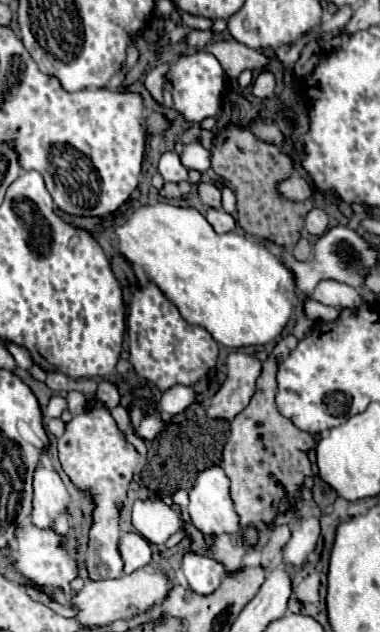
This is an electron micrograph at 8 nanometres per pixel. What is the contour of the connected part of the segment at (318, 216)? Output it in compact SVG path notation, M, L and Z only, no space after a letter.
M313 208L307 216L305 216L305 230L309 234L315 236L323 236L327 232L327 214L319 208Z

